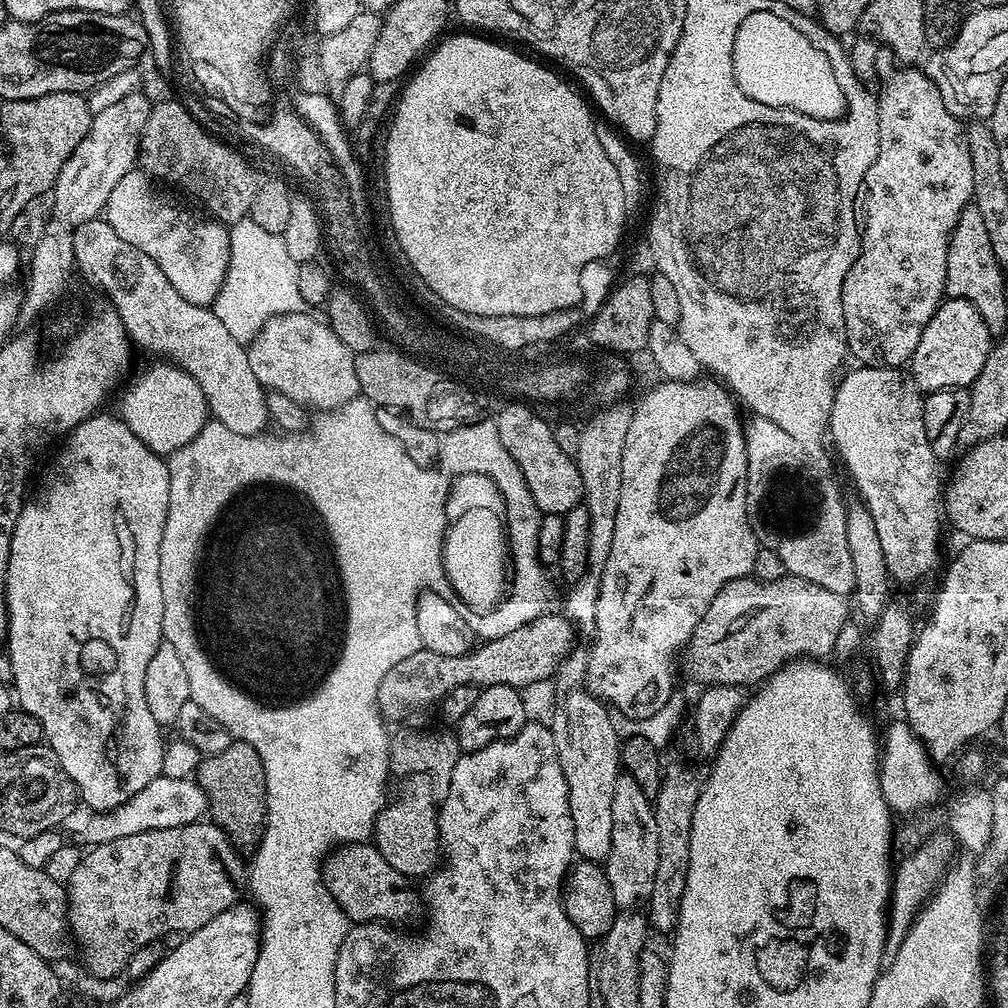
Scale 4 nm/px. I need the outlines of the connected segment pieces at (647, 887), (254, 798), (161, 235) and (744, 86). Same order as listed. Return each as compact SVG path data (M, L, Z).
M622 774L614 784L614 827L610 833L610 854L603 865L617 909L632 910L643 905L652 893L654 876L658 874L658 822L653 801L642 794L642 786L634 778Z
M233 739L222 754L203 757L194 779L208 799L211 823L224 829L237 849L255 849L264 836L264 822L268 818L266 770L262 766L262 758L258 758L258 750L246 742Z
M128 172L110 194L107 222L118 238L130 242L130 246L138 246L142 254L158 262L158 270L166 274L170 286L174 286L186 302L211 305L226 278L230 262L229 229L215 218L195 216L184 208L163 204L152 187L154 184L147 172Z
M759 12L750 14L750 18L742 18L742 26L738 26L738 34L734 38L732 61L734 78L742 94L754 98L754 102L775 108L789 108L819 120L838 120L845 115L844 91L842 86L838 86L838 78L830 66L828 55L818 50L818 46L814 46L814 42L810 42L810 38L806 38L806 34L802 34L795 24L786 22L786 18L778 18L778 14Z

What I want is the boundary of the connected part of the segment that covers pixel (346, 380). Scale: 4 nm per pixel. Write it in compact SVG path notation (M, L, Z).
M298 311L294 313L282 313L274 316L265 322L261 330L250 343L247 345L248 357L250 358L250 370L254 370L254 378L258 378L258 382L269 392L277 392L284 394L287 398L292 398L294 402L303 405L308 410L320 408L316 410L331 410L334 408L342 408L346 402L357 399L360 396L360 387L358 386L358 374L356 373L356 356L351 350L340 341L338 334L334 334L334 330L329 328L323 319L315 320L312 316L307 316L307 311Z

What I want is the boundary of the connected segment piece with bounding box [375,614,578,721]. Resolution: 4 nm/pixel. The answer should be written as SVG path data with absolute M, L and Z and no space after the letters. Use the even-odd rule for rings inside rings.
M545 614L534 618L526 626L516 626L514 630L503 632L502 638L484 640L472 651L461 656L434 654L421 647L409 656L404 656L380 680L376 691L376 707L381 717L388 720L404 720L423 708L439 705L444 697L458 686L472 684L478 689L490 686L510 686L527 690L531 684L551 681L564 659L577 647L577 629L563 614Z

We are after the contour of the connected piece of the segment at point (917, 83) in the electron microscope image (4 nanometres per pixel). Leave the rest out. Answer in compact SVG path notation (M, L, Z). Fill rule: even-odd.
M881 47L876 59L876 74L882 81L884 89L878 92L876 102L876 157L870 161L862 185L862 235L860 253L846 274L846 282L842 282L842 318L846 322L846 342L851 359L856 359L865 368L900 368L911 361L914 350L918 346L918 338L922 338L922 330L930 318L939 310L946 293L946 254L950 234L954 226L958 226L958 218L962 210L972 204L974 190L974 169L970 163L970 146L965 125L954 114L950 114L948 101L942 98L938 86L923 70L912 66L898 66L890 49Z

